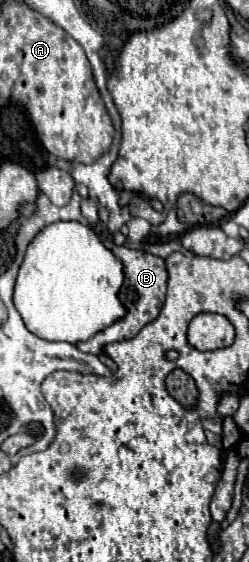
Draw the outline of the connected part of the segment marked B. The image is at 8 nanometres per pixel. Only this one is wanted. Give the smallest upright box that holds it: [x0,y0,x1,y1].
[77,247,169,355]

